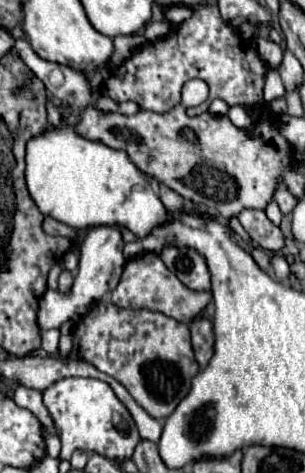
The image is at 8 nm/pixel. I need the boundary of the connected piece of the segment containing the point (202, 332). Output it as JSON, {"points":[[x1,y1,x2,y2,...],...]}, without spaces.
{"points":[[195,318,191,322,191,338,193,338,193,350,195,358,201,368,205,368,215,352,215,334,213,324,207,318]]}

